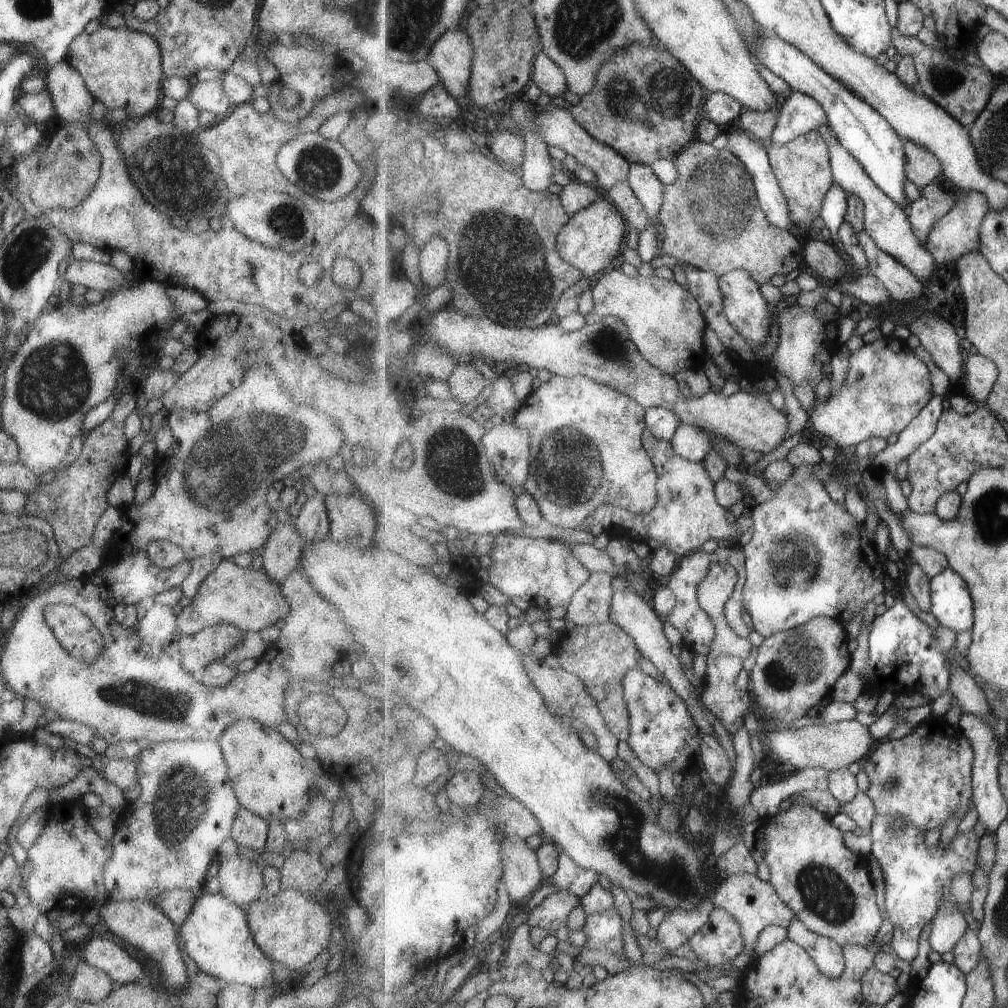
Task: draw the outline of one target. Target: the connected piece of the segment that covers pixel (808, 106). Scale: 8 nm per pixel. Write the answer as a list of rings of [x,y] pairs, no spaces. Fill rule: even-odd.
[[[793,91],[780,108],[778,123],[769,142],[789,144],[798,136],[818,130],[827,124],[828,114],[814,96]]]

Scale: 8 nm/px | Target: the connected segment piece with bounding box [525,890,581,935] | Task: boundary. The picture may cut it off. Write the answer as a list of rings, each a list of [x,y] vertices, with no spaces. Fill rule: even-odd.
[[[554,891],[535,907],[525,925],[539,926],[552,935],[555,930],[567,924],[569,914],[579,905],[580,897],[567,891]]]

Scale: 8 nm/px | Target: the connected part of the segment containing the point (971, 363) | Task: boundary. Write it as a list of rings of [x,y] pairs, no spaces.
[[[975,354],[968,357],[964,375],[959,382],[969,398],[978,405],[985,404],[999,378],[998,366],[986,356]]]

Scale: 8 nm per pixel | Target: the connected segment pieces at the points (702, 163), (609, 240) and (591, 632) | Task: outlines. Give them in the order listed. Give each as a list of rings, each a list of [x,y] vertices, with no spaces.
[[[696,139],[677,154],[676,166],[679,178],[675,184],[665,186],[663,206],[659,210],[660,223],[665,226],[665,238],[659,244],[657,256],[673,256],[679,262],[690,263],[692,266],[715,271],[719,275],[741,269],[750,272],[761,284],[769,282],[775,274],[791,274],[793,270],[801,269],[804,260],[804,242],[796,232],[777,228],[761,208],[760,196],[745,165],[733,150],[725,147],[717,149],[713,144]]]
[[[601,195],[591,206],[574,214],[558,236],[558,248],[561,256],[569,264],[580,268],[587,277],[603,272],[611,264],[611,260],[622,252],[626,224],[625,220],[621,218],[622,214],[619,214],[615,207]]]
[[[612,620],[605,624],[592,627],[577,627],[571,632],[564,633],[555,654],[560,657],[560,666],[577,676],[586,684],[587,690],[600,706],[602,715],[611,732],[620,740],[627,743],[631,736],[630,714],[624,699],[623,681],[625,675],[639,664],[642,652],[638,649],[636,640],[617,626]]]

